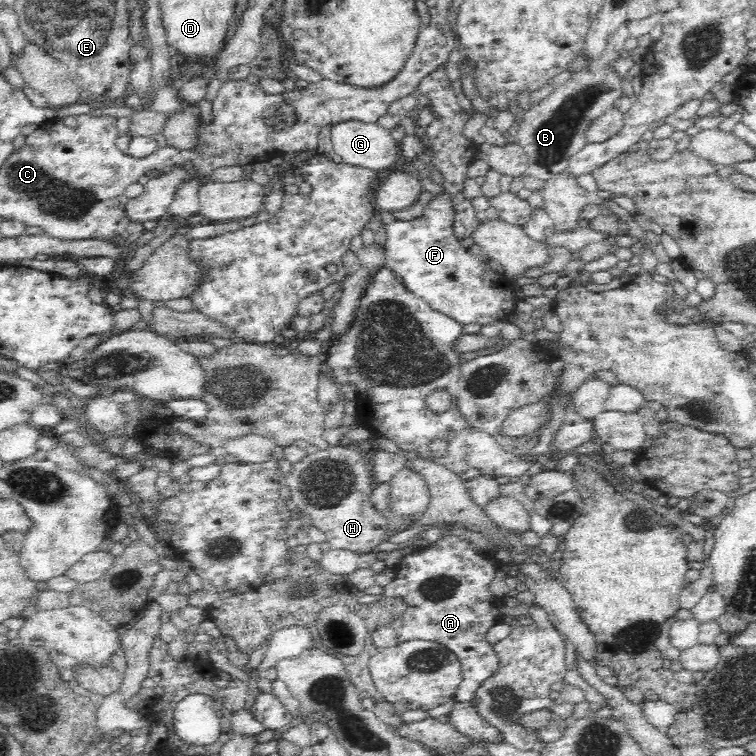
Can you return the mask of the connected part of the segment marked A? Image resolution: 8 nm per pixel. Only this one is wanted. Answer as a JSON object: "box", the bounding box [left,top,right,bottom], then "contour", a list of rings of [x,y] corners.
{"box":[373,536,501,703],"contour":[[[443,536],[425,549],[416,549],[414,553],[404,557],[394,567],[394,579],[383,588],[382,596],[401,598],[410,604],[408,610],[398,616],[386,627],[380,627],[373,634],[373,643],[378,649],[385,649],[410,640],[424,640],[442,644],[453,652],[461,662],[463,681],[456,691],[455,700],[458,703],[468,703],[475,697],[476,691],[485,680],[492,678],[500,668],[500,657],[494,647],[486,640],[487,633],[496,624],[494,610],[499,610],[501,598],[491,594],[491,580],[496,575],[495,559],[492,555],[479,554],[468,541],[454,536]]]}

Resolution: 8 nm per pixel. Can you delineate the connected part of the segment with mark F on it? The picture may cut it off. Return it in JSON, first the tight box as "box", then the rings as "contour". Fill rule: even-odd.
{"box":[382,194,519,326],"contour":[[[445,194],[432,199],[421,219],[413,221],[394,220],[386,228],[386,243],[382,266],[392,271],[397,283],[413,296],[421,298],[439,313],[451,316],[460,324],[480,324],[486,326],[496,320],[508,319],[515,311],[515,303],[519,299],[518,290],[513,280],[508,280],[504,273],[493,271],[486,262],[476,257],[469,249],[462,246],[459,238],[452,232],[452,207],[446,201]]]}

